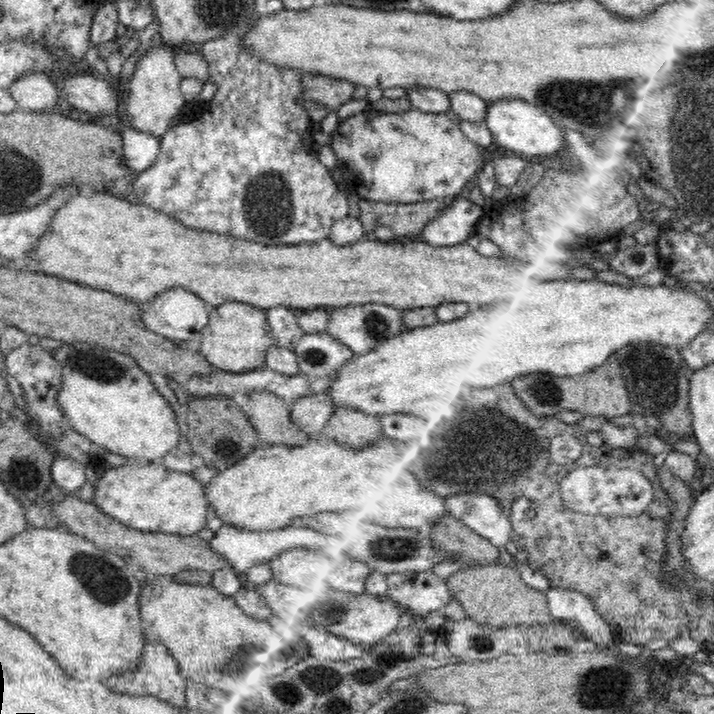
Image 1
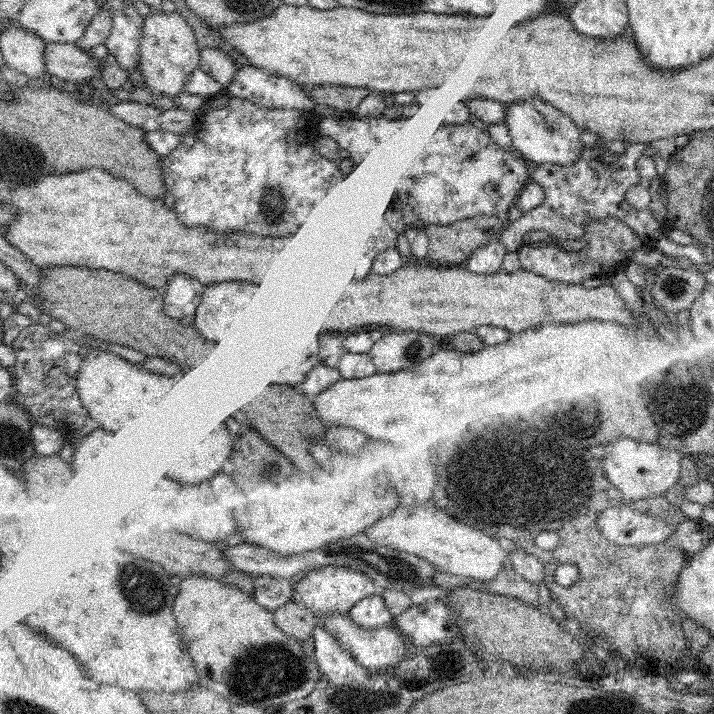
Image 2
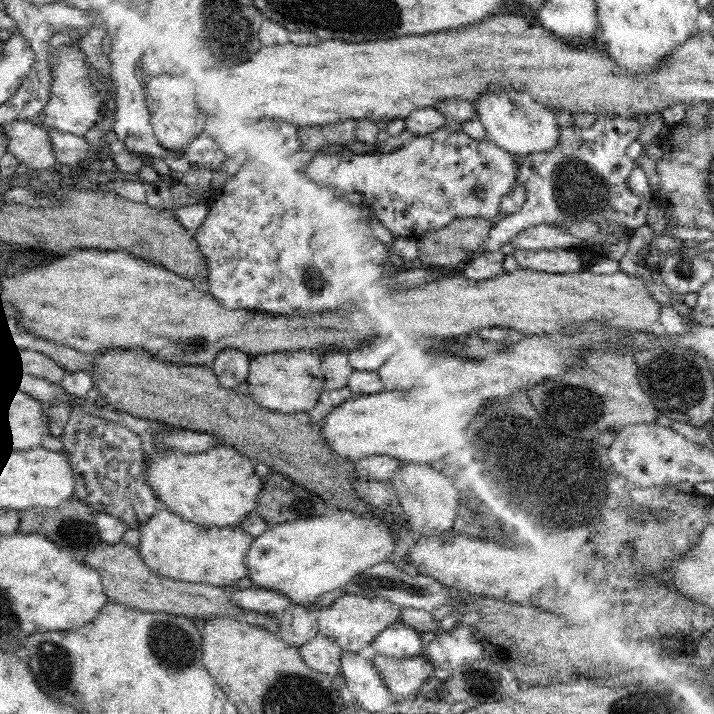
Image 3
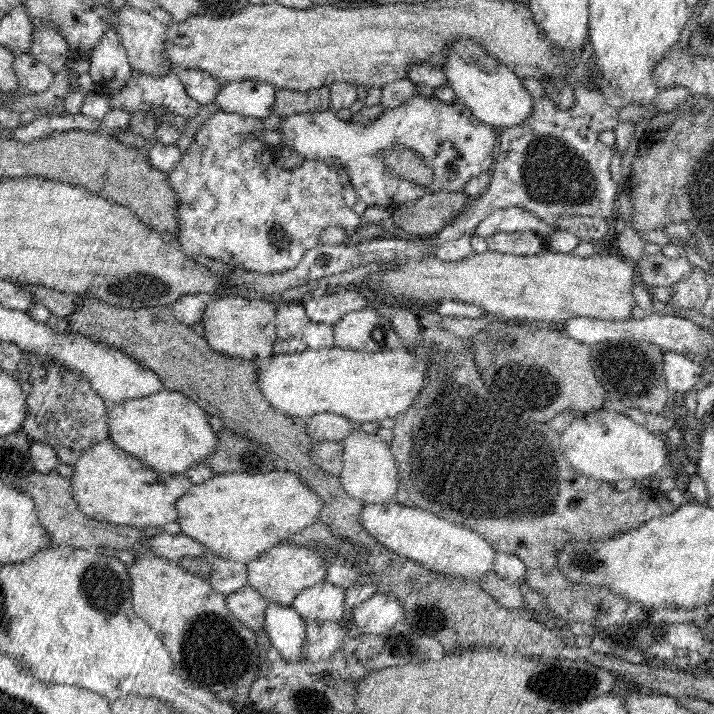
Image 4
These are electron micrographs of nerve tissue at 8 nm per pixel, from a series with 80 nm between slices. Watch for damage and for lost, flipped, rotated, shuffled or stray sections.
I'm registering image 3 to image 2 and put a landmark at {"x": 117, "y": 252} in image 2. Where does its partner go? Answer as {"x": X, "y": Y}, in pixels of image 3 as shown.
{"x": 151, "y": 326}

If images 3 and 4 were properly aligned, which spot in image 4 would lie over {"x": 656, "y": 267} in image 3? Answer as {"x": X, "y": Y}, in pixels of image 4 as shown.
{"x": 625, "y": 257}

